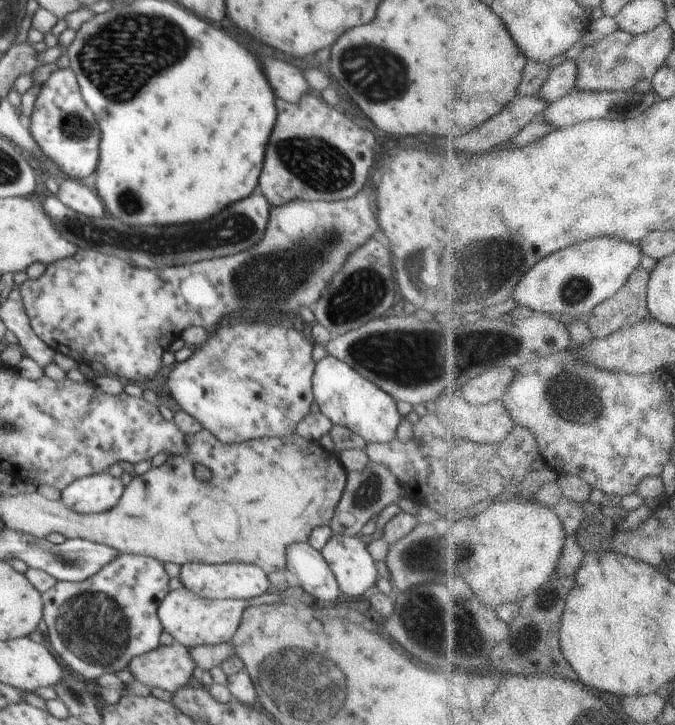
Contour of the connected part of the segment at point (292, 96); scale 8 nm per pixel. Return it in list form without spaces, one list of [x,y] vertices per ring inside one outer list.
[[[262,54],[262,64],[276,96],[280,96],[282,100],[298,104],[304,98],[304,94],[311,90],[308,80],[304,80],[304,74],[294,64],[266,54]]]

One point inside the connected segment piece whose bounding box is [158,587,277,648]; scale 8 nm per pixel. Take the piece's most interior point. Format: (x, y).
(192, 620)

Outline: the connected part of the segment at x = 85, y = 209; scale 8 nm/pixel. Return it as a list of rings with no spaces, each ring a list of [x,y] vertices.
[[[75,179],[64,180],[58,190],[58,198],[64,206],[84,216],[102,219],[107,210],[100,196],[92,186],[80,184]]]

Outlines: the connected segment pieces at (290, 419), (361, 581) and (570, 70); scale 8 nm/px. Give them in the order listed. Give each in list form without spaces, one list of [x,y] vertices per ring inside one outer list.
[[[228,320],[225,324],[218,324],[204,344],[193,347],[194,352],[187,360],[172,368],[167,383],[181,409],[224,444],[290,436],[310,412],[315,400],[312,388],[316,366],[312,358],[313,343],[308,329],[300,324],[288,328],[287,324],[272,324],[264,320]]]
[[[333,534],[321,553],[336,577],[339,590],[350,598],[362,596],[380,578],[366,543],[357,535]]]
[[[570,59],[562,66],[552,69],[546,86],[542,88],[539,96],[550,103],[560,102],[569,94],[578,90],[578,79],[580,78],[580,64],[577,59]]]

